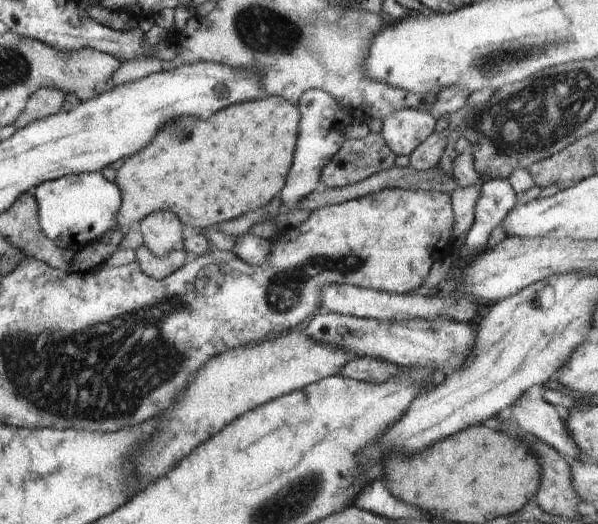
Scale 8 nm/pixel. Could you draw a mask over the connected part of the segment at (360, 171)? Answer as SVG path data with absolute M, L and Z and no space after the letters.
M369 133L360 140L345 139L339 152L324 166L320 182L325 188L349 186L394 168L396 157L380 134Z

